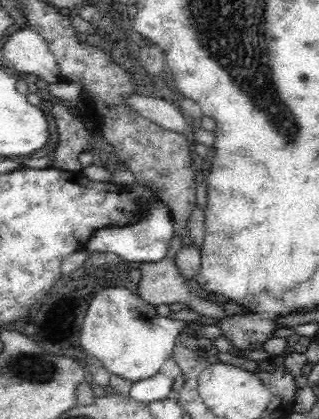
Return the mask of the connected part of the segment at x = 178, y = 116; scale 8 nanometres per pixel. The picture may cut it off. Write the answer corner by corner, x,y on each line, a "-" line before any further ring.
131,94
126,99
126,104
139,115
146,117
149,121
160,125
164,130
177,132
193,141
194,132
197,130
189,126
179,106
173,106
165,100
158,98
137,96

